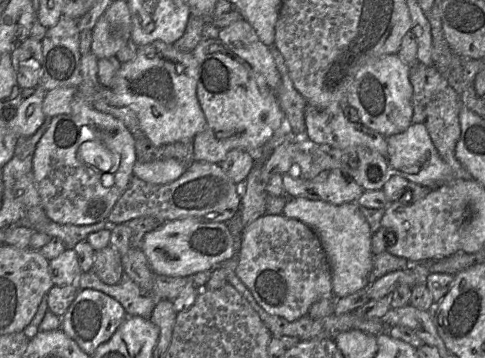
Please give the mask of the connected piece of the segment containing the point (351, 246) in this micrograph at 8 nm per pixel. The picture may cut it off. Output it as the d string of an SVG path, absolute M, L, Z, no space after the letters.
M292 197L283 209L284 216L300 220L319 237L332 271L333 294L341 298L370 283L373 267L370 226L356 203L333 205L304 197Z

